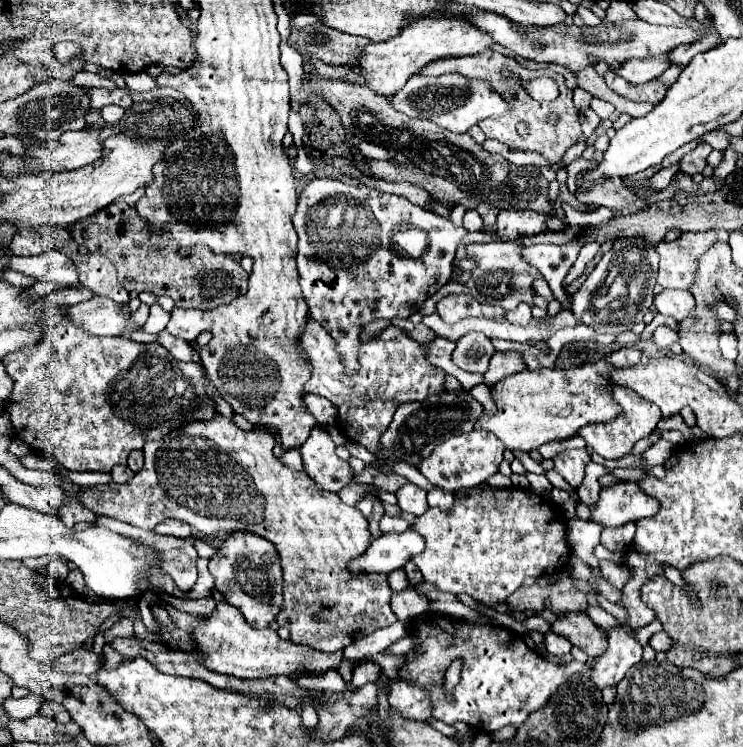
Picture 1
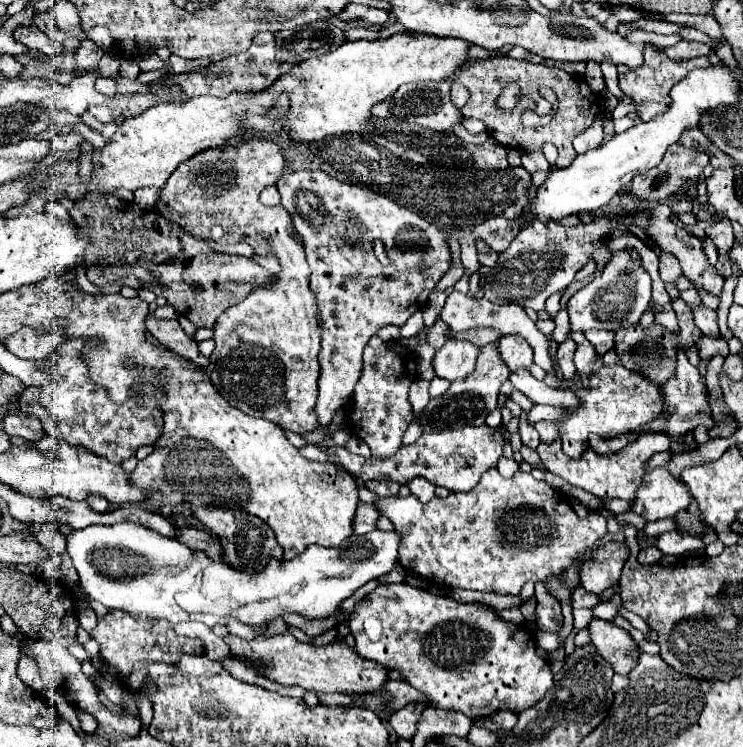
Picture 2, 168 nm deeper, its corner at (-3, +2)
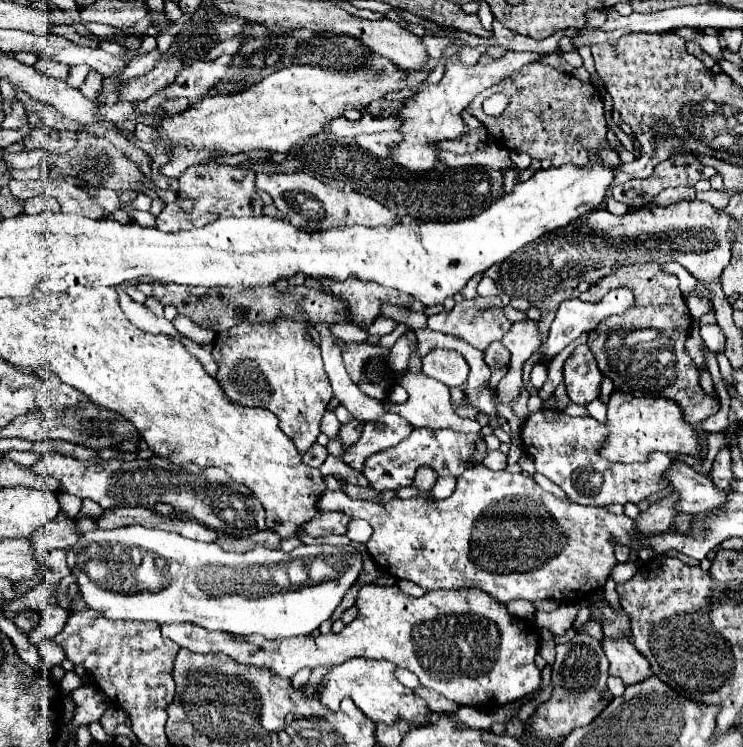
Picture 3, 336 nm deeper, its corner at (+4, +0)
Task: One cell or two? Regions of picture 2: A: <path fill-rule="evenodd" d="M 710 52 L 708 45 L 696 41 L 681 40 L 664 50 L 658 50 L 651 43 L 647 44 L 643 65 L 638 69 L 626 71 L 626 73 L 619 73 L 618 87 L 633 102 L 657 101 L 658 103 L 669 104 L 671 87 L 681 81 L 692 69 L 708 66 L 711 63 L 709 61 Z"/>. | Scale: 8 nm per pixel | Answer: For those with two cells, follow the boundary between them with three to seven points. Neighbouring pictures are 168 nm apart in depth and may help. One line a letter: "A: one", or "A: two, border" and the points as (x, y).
A: two, border (663, 50), (672, 59), (686, 59), (700, 55), (708, 56)

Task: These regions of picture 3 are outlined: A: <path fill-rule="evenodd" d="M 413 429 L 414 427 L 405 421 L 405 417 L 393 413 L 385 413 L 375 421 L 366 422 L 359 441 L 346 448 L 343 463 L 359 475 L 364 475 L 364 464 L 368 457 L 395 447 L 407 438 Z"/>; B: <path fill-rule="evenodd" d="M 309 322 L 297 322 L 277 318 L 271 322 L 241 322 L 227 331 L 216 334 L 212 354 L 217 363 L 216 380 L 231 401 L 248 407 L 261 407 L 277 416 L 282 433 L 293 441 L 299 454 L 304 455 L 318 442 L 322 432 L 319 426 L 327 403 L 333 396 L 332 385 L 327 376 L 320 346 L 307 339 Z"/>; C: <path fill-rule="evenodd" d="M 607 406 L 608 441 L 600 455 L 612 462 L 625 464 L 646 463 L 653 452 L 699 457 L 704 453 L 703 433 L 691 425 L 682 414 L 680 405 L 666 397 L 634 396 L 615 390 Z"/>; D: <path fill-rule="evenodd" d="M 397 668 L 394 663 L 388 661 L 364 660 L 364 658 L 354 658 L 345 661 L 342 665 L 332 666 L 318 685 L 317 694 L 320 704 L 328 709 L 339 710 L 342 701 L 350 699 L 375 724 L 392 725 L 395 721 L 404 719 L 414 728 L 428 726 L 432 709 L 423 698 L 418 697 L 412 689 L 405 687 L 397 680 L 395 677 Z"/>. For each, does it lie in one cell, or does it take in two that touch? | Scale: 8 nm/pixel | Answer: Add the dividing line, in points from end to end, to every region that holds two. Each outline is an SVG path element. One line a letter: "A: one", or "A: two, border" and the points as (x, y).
A: one
B: one
C: one
D: one

